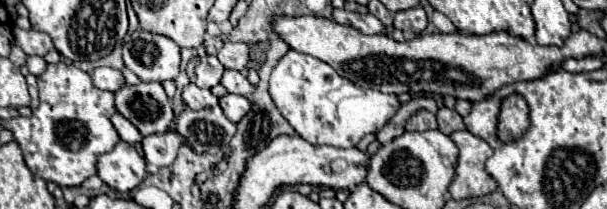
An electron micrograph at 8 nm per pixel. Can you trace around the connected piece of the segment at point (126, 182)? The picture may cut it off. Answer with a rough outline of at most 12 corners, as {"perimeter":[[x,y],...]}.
{"perimeter":[[119,141],[103,153],[97,175],[119,193],[145,177],[145,159]]}

